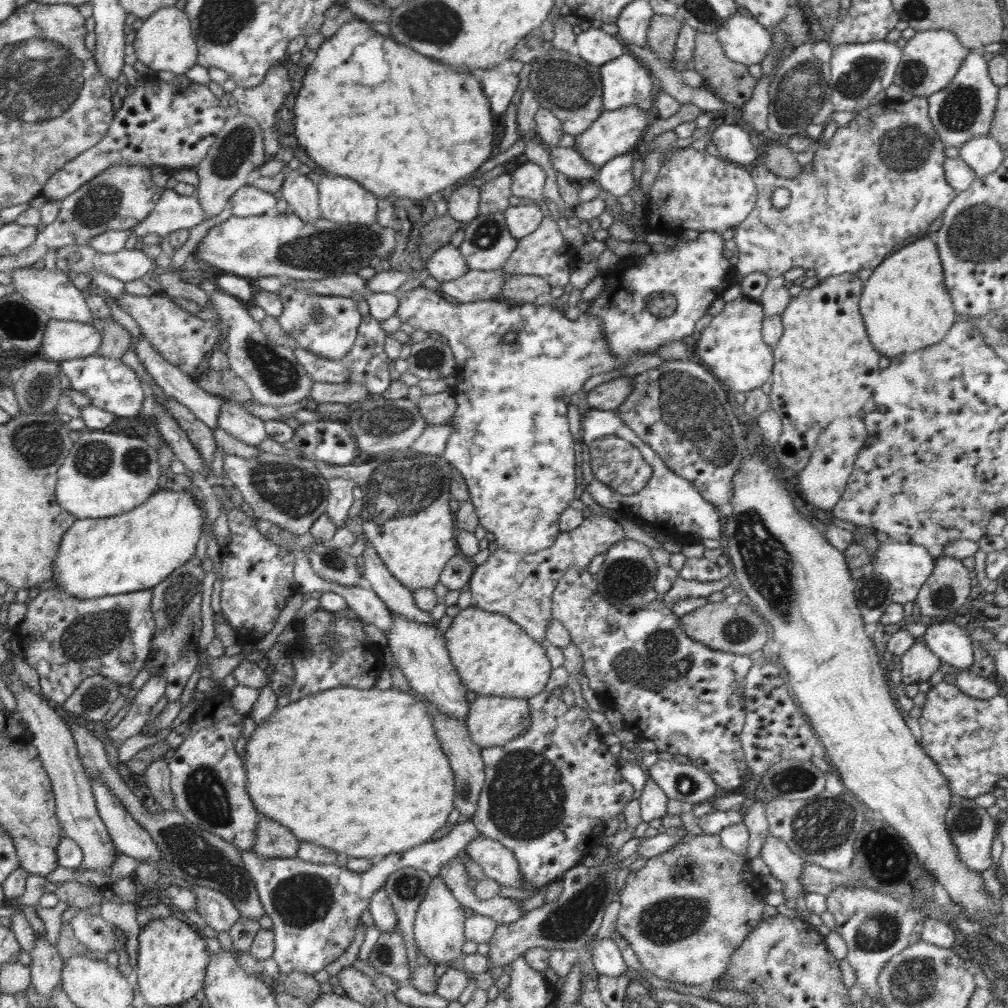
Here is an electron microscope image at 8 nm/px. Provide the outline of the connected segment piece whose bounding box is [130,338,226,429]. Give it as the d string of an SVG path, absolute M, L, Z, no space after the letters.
M141 338L138 342L130 344L130 347L134 348L140 362L146 368L150 376L154 379L154 382L164 390L164 394L178 402L184 404L184 406L190 409L190 412L194 413L197 420L204 422L209 428L214 429L218 425L218 416L220 416L220 408L224 404L223 397L217 397L213 394L207 393L202 387L194 381L193 378L188 376L185 372L182 372L174 364L170 364L152 345L146 338Z

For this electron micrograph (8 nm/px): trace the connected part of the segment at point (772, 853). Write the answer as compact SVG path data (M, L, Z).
M768 834L760 855L770 868L772 876L784 884L782 893L786 894L786 898L804 896L804 883L802 883L804 860L802 857L792 852L785 842L772 837L772 834Z

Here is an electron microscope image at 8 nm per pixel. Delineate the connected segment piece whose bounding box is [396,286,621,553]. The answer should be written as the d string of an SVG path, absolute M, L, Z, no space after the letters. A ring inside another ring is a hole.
M418 287L412 292L398 294L400 304L396 314L402 322L409 324L415 330L424 332L437 332L446 336L448 346L452 349L456 360L457 386L454 391L456 397L456 414L446 423L453 427L453 432L446 442L446 448L443 456L453 468L460 472L468 491L470 491L470 500L476 511L476 516L486 532L493 532L497 547L514 552L535 553L545 548L550 548L561 532L559 529L559 516L561 512L570 507L572 501L578 498L580 489L576 486L576 460L574 459L574 439L570 433L570 426L567 418L568 405L564 403L564 396L570 396L580 392L584 382L596 374L616 371L621 367L620 361L612 355L612 349L608 347L608 339L604 339L604 327L598 317L590 313L580 313L576 321L569 320L564 312L551 306L536 305L524 303L522 305L507 304L506 302L496 301L496 299L482 299L481 301L472 301L469 303L454 304L443 298L439 292L432 292L424 287ZM506 332L514 332L516 339L512 342L503 341Z

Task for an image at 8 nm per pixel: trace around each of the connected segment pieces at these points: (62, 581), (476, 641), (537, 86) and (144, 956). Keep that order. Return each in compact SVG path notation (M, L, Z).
M161 486L131 511L102 519L76 519L60 540L52 579L69 595L84 599L154 588L194 557L204 513L190 492Z
M472 604L458 612L453 620L452 626L443 636L452 665L468 691L473 691L477 697L500 696L526 700L543 692L553 671L545 652L546 648L537 644L536 640L533 640L518 624L509 620L508 616L484 611Z
M552 48L552 52L530 63L528 80L528 87L538 97L540 106L552 111L560 119L564 134L578 135L586 132L603 111L599 66L580 59L577 54Z
M172 917L163 919L153 919L141 928L138 935L138 958L137 958L137 992L146 999L146 1004L150 1006L170 1006L180 1005L184 1001L196 996L196 992L203 988L204 978L206 978L206 968L212 958L212 953L208 951L208 946L204 936L188 925L186 922Z

